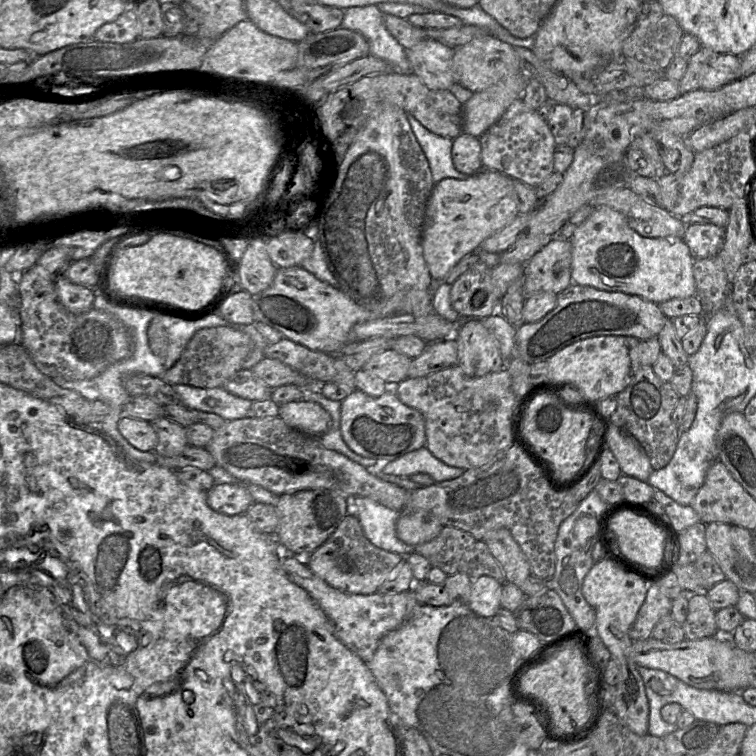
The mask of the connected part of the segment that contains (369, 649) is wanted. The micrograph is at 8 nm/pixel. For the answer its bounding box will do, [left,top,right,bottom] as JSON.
[281,554,419,663]

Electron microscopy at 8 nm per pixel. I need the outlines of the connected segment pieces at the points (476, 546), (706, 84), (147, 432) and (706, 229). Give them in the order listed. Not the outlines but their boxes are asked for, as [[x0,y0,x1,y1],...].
[[415,526,505,584],[700,54,742,90],[118,416,157,451],[683,224,726,259]]

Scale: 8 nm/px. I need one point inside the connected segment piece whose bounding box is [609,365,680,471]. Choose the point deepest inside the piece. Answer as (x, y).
(644, 408)

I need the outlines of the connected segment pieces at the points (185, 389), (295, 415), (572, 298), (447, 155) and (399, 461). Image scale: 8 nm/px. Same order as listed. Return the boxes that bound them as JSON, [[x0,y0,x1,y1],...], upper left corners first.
[[173,385,253,422],[278,399,331,436],[513,282,667,364],[407,114,469,185],[382,446,464,483]]

